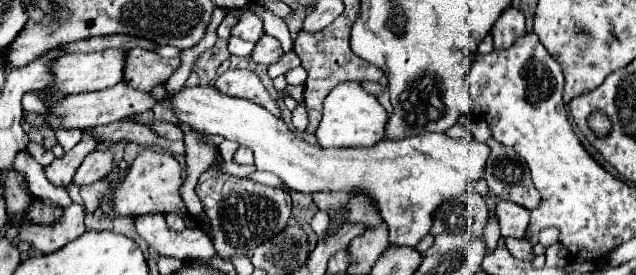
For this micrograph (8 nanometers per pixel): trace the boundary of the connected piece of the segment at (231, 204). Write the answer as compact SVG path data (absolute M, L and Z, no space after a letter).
M218 151L214 165L200 175L196 185L196 195L200 197L204 213L210 219L216 253L222 259L230 259L234 255L248 253L258 243L264 243L272 239L276 233L280 233L288 225L288 217L292 211L292 197L280 189L266 187L250 179L230 177L220 169L220 165L222 157Z

